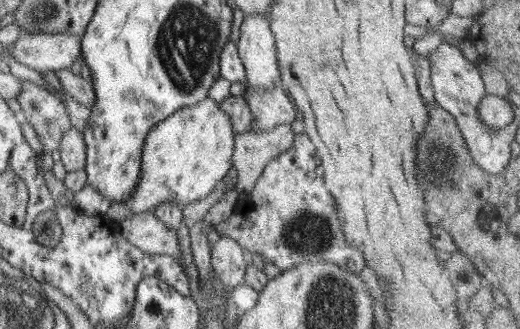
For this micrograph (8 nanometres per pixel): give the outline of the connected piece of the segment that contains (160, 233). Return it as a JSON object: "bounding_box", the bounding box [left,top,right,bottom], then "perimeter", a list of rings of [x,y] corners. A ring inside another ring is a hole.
{"bounding_box":[119,211,184,270],"perimeter":[[[153,211],[132,214],[119,226],[122,236],[131,245],[145,253],[171,256],[178,264],[178,268],[184,270],[179,260],[180,249],[176,231],[169,229],[163,220],[153,214]]]}

